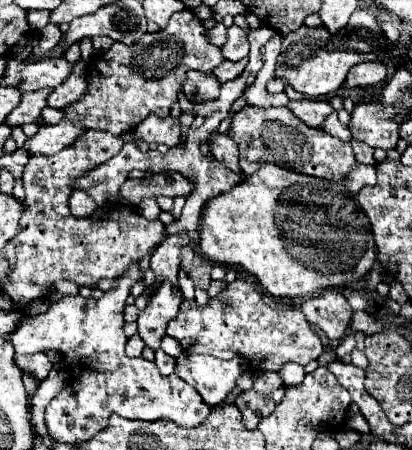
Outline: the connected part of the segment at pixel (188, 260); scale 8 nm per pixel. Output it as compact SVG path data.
M188 244L182 248L180 266L184 268L184 272L194 282L196 288L202 288L202 290L210 288L212 264L208 260L202 260L202 256L198 256L198 248L194 244Z

